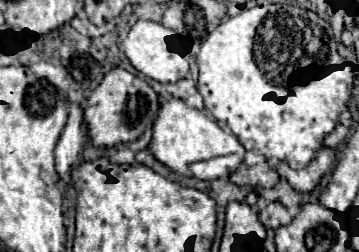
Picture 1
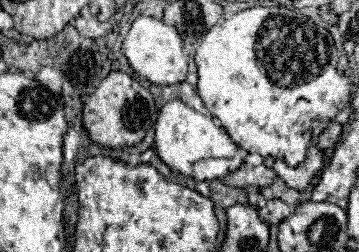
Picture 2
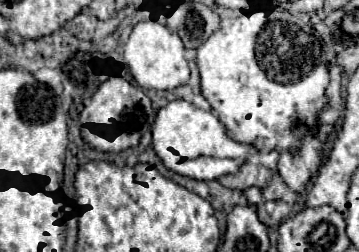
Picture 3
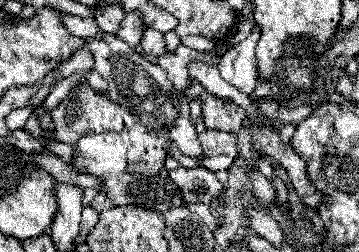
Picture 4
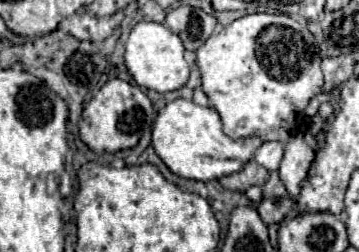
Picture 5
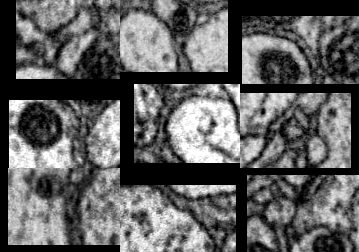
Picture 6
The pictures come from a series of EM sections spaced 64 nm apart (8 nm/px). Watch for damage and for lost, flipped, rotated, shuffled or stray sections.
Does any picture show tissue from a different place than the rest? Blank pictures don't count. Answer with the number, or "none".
4

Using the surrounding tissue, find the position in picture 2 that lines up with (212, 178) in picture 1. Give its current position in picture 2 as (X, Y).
(211, 177)

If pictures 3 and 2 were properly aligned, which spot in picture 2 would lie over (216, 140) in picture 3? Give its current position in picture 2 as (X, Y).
(216, 142)

